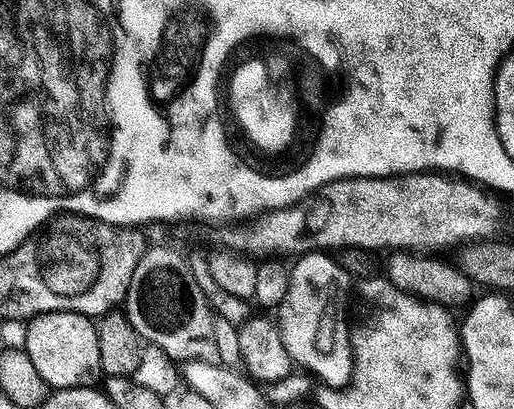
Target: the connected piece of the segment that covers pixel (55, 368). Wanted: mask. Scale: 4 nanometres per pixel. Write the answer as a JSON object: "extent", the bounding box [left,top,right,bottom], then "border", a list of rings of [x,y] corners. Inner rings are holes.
{"extent":[21,311,103,388],"border":[[[47,311],[26,324],[27,336],[21,340],[29,361],[45,377],[48,388],[94,387],[103,375],[101,349],[97,345],[97,326],[76,311]]]}

